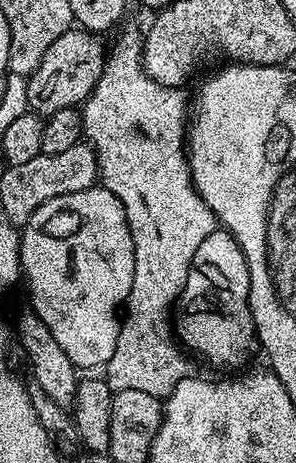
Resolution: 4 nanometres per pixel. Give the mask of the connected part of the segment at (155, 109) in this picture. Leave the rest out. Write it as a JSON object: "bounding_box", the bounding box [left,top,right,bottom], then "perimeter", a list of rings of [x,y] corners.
{"bounding_box":[81,30,217,400],"perimeter":[[[122,30],[114,35],[115,47],[110,47],[101,80],[97,80],[93,92],[81,106],[83,138],[99,161],[99,182],[121,200],[133,236],[133,288],[125,300],[127,315],[122,315],[117,344],[106,364],[105,377],[113,392],[149,392],[154,398],[163,400],[189,374],[187,362],[183,359],[184,351],[172,327],[171,330],[167,327],[167,321],[170,318],[172,321],[173,307],[180,301],[191,261],[197,256],[197,248],[201,248],[201,240],[216,230],[217,223],[215,213],[196,192],[195,182],[191,179],[189,154],[185,149],[189,116],[187,112],[183,113],[184,91],[153,81],[143,70],[140,31],[138,34],[135,30]]]}

